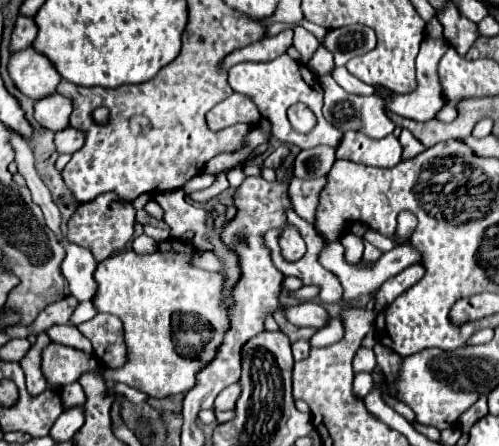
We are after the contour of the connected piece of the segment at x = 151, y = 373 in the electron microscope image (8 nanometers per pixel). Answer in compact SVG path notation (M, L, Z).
M168 239L154 253L138 255L132 249L100 261L96 269L98 291L94 305L124 323L128 363L119 369L102 369L105 381L120 381L150 397L188 393L196 375L216 357L230 329L224 305L224 275L192 265L194 247L182 239Z

